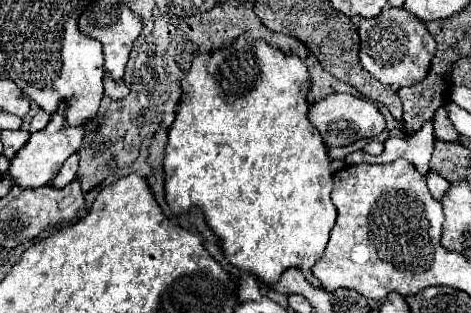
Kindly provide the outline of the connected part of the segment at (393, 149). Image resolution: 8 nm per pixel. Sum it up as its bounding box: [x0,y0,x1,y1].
[345,123,434,175]

